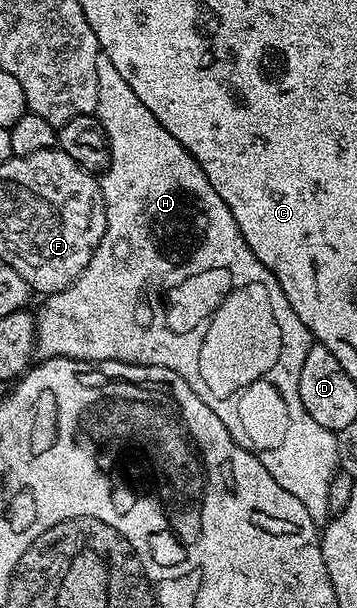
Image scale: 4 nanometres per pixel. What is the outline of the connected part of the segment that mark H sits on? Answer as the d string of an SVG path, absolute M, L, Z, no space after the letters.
M102 53L97 57L97 93L97 117L109 137L111 146L111 163L101 176L107 228L87 268L64 291L48 295L42 300L43 304L35 315L36 352L43 359L80 359L86 363L100 363L112 359L122 363L140 363L146 367L173 369L173 373L180 375L191 386L193 393L197 393L197 397L201 397L201 401L205 401L205 405L209 405L209 409L213 409L213 413L221 417L221 425L229 429L233 441L253 453L257 461L261 461L261 465L269 469L269 477L273 477L273 481L277 481L281 489L293 493L293 497L297 497L297 501L305 505L309 517L313 517L317 525L326 524L331 515L329 487L339 467L339 450L336 432L321 429L321 425L317 425L317 421L313 421L313 417L305 413L305 405L301 405L301 365L305 365L305 353L309 353L313 342L310 329L303 324L301 317L297 317L297 313L293 313L293 305L289 305L277 277L273 277L273 273L255 259L253 249L249 249L245 237L241 237L241 229L237 229L237 221L233 221L233 213L229 213L229 205L225 205L225 201L217 197L217 189L209 185L209 177L205 177L201 165L197 165L193 156L159 124L157 117L153 117L153 113L149 113L149 109L141 105L141 97L137 97L133 89L129 89L125 77L117 73L113 61L109 61L109 57Z

